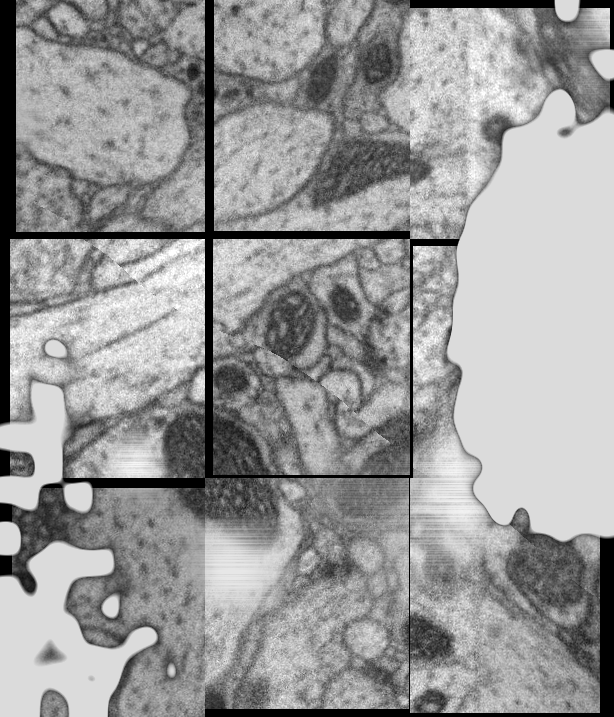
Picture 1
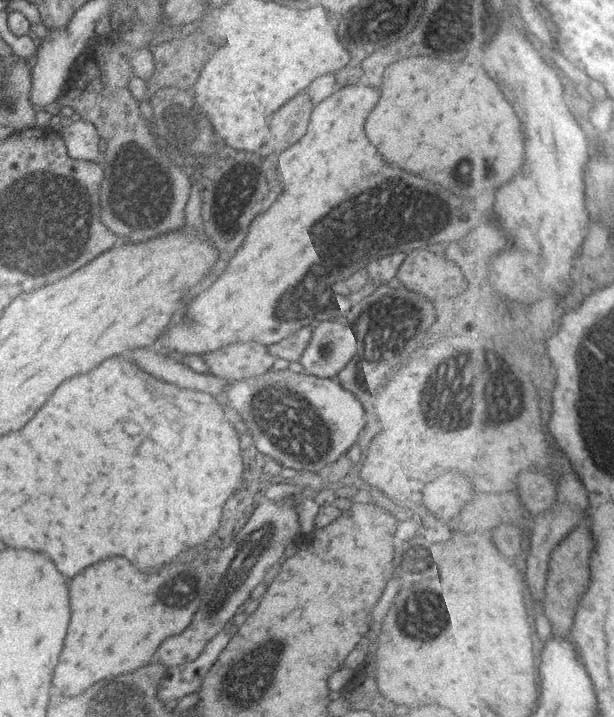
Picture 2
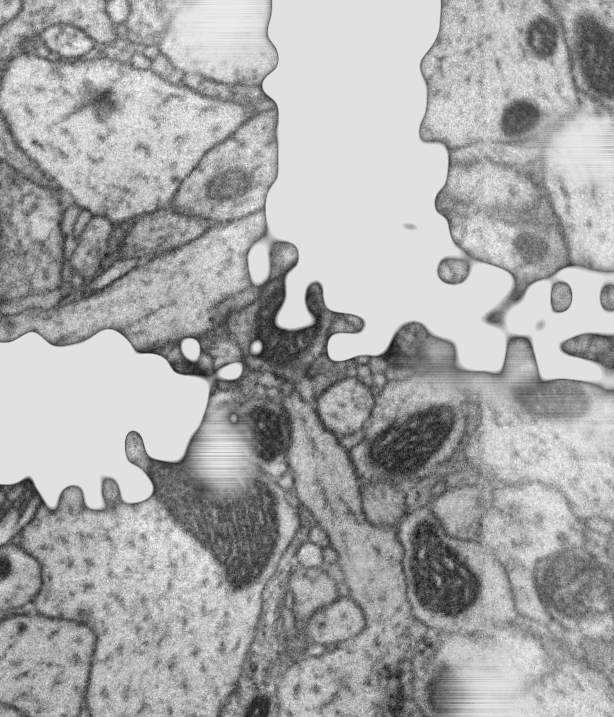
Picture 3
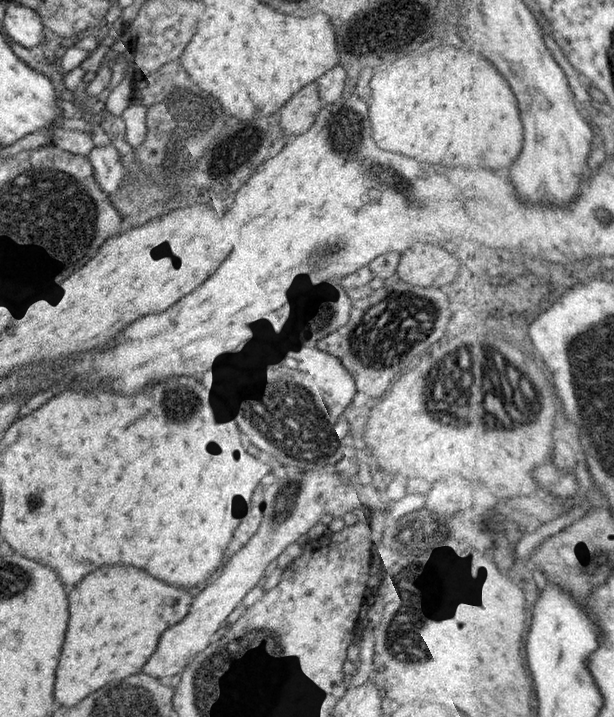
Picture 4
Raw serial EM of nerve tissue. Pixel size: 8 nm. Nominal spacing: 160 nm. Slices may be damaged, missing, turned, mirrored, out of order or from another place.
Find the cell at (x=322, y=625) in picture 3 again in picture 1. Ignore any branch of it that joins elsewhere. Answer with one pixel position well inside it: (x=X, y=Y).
(x=366, y=639)

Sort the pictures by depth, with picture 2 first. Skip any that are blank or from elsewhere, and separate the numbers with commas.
2, 4, 1, 3

